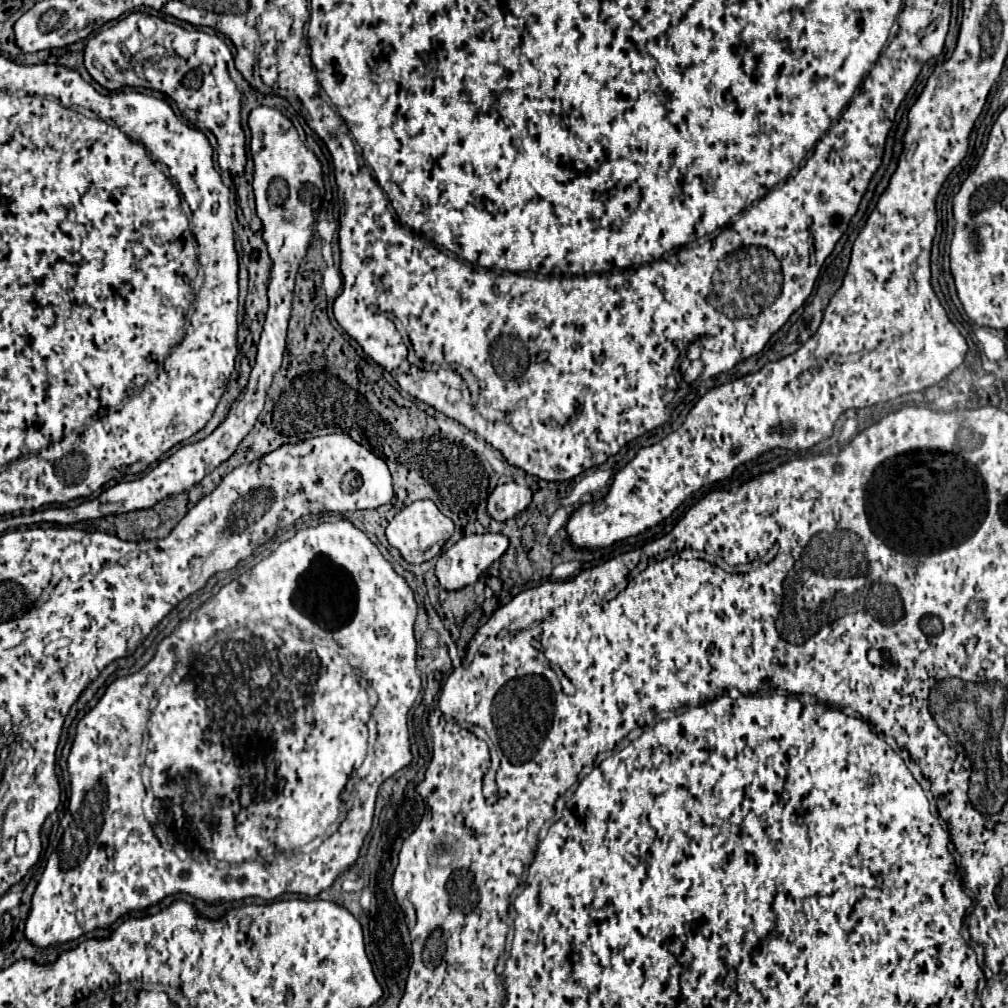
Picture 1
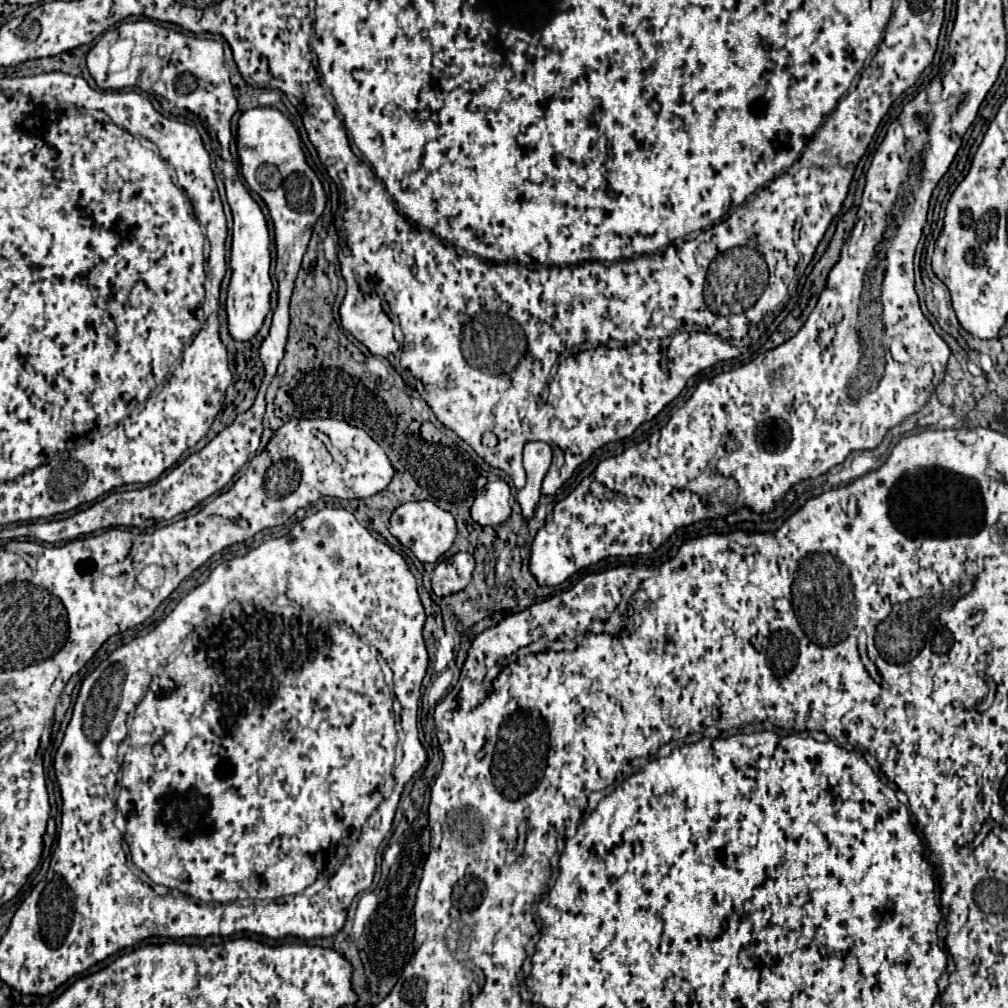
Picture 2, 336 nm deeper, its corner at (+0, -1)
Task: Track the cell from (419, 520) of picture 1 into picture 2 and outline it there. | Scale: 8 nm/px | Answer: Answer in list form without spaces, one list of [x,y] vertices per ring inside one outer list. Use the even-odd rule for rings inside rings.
[[[410,501],[410,503],[400,505],[392,513],[388,529],[402,545],[406,545],[424,563],[436,563],[452,547],[452,543],[456,539],[454,517],[432,501]]]

